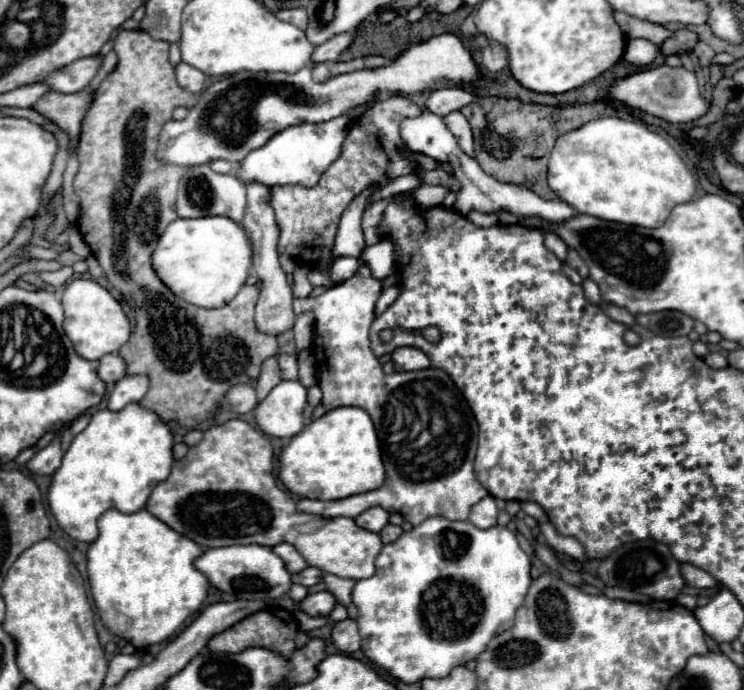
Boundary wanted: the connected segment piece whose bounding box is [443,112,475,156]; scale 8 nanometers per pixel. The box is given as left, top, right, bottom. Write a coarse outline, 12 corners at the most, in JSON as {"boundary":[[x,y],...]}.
{"boundary":[[451,112],[445,120],[467,156],[473,152],[473,134],[461,112]]}

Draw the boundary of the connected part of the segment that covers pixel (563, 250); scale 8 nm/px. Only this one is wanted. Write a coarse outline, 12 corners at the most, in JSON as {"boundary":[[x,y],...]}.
{"boundary":[[545,232],[545,246],[561,260],[567,246],[555,234]]}

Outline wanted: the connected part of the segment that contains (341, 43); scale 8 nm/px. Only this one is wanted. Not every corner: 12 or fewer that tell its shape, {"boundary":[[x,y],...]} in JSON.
{"boundary":[[353,32],[339,34],[315,48],[313,64],[335,62],[353,42]]}

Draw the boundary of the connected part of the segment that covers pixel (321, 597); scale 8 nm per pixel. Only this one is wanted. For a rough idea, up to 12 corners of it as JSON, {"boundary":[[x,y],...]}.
{"boundary":[[329,592],[307,594],[295,604],[309,616],[327,616],[335,606]]}

